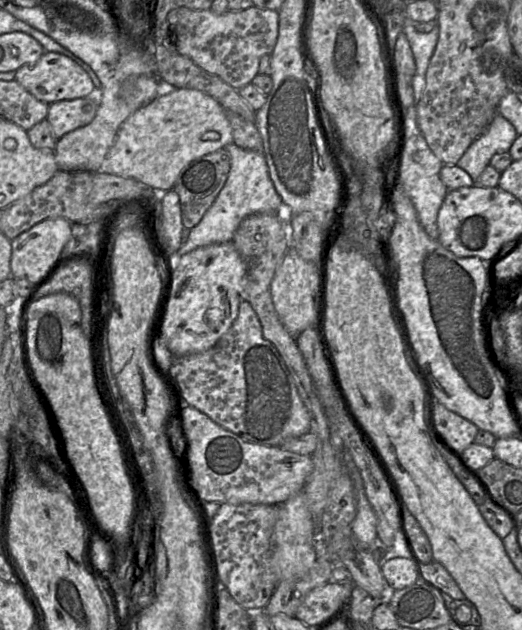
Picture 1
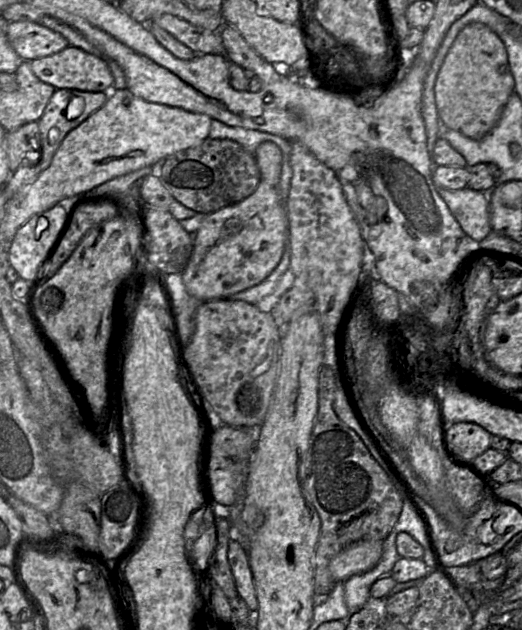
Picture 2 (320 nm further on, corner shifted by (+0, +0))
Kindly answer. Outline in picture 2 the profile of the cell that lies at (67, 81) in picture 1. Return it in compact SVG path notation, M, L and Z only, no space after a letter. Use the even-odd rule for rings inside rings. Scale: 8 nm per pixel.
M68 46L58 53L30 62L34 75L42 82L56 89L70 89L83 92L110 92L113 76L105 61L74 46Z

